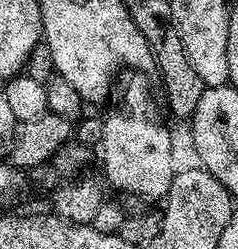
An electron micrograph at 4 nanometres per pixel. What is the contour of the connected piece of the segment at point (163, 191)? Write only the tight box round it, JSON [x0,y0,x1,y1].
[98,76,174,200]

